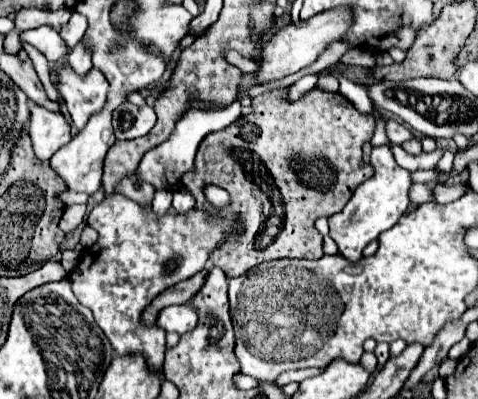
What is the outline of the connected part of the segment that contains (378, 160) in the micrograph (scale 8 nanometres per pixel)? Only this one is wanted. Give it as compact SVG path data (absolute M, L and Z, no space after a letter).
M389 145L375 147L371 151L371 165L375 171L373 177L355 189L353 197L347 201L343 211L329 217L329 229L331 229L329 235L337 243L339 253L349 261L357 261L361 257L361 251L365 249L365 245L375 241L381 235L381 231L391 229L411 203L411 199L409 199L409 189L413 185L411 173L397 167L397 163L389 151Z

